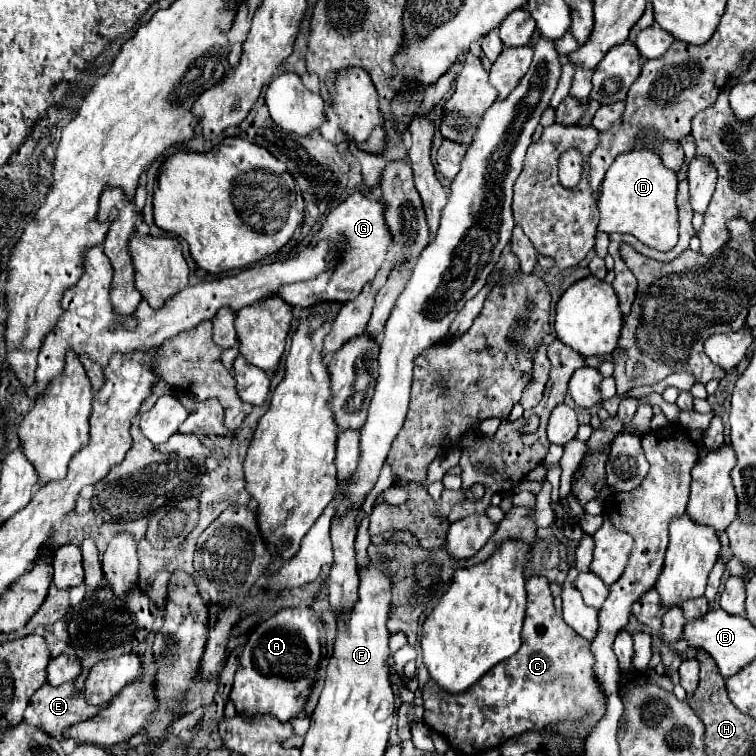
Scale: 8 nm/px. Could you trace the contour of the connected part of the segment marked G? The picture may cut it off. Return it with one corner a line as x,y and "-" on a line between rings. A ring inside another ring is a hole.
358,190
354,194
350,194
342,204
338,204
326,218
326,224
322,224
320,232
314,234
312,244
316,244
318,240
334,240
340,242
338,246
342,248
336,264
320,274
314,280
308,282
294,282
294,284
286,284
282,286
276,296
280,296
282,300
286,300
290,306
314,306
318,302
348,302
354,300
360,292
362,286
372,282
376,272
380,270
380,266
386,260
386,252
388,246
392,244
392,232
386,224
384,218
386,212
386,202
378,200
378,198
370,198
368,190
-
342,236
342,238
336,238

